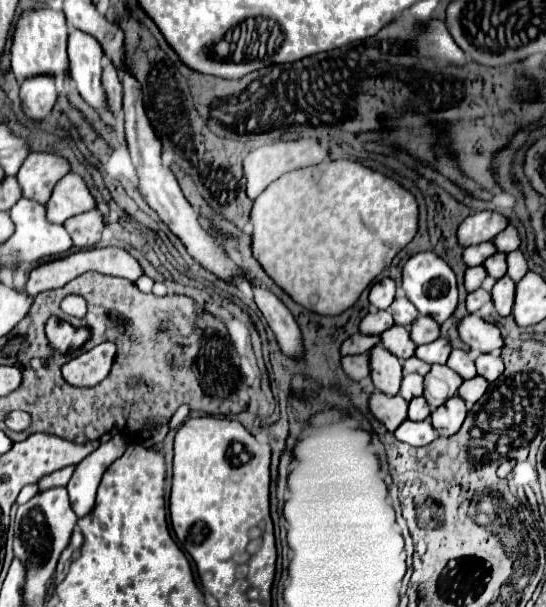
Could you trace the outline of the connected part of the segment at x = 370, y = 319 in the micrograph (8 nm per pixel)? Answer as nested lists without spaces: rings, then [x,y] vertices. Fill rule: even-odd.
[[[371,310],[359,324],[359,330],[363,334],[383,334],[387,328],[391,328],[393,316],[387,310]]]

